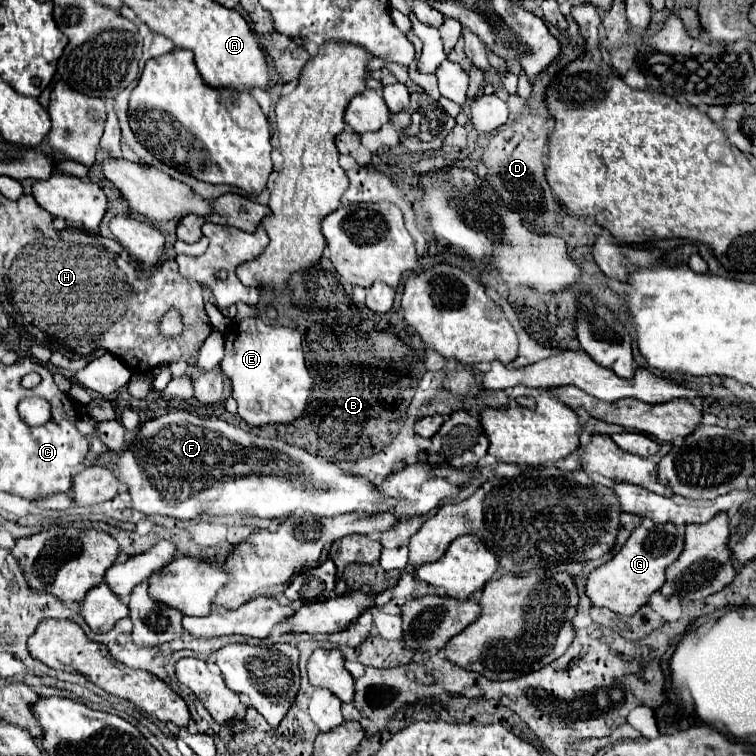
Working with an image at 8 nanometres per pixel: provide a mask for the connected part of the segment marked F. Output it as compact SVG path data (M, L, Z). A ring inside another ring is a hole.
M177 410L177 412L169 412L165 416L159 416L159 418L143 422L141 428L139 428L137 438L121 452L121 456L117 460L115 474L117 474L119 482L127 486L131 502L133 502L133 508L137 512L143 512L143 514L163 514L163 516L173 516L173 518L179 518L179 520L191 520L191 518L195 518L199 514L233 514L233 512L251 512L253 516L259 516L259 518L285 518L285 516L293 514L297 508L301 508L305 512L311 512L315 516L335 516L335 514L343 514L343 512L381 514L381 512L389 512L389 510L395 508L395 502L383 498L377 492L375 484L371 484L367 478L351 474L351 472L345 472L335 462L329 462L323 456L311 456L307 450L303 450L299 446L289 446L283 440L271 440L271 438L253 436L253 434L243 432L241 428L235 428L235 426L223 422L223 420L217 420L217 418L201 418L199 424L185 424L181 418L183 418L181 410Z

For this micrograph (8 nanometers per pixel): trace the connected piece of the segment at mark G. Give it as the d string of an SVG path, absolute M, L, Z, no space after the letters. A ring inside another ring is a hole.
M655 524L651 528L637 526L627 544L603 566L595 568L585 580L585 594L593 606L609 608L617 614L635 614L647 598L665 582L665 568L675 562L683 550L683 532L675 524Z

